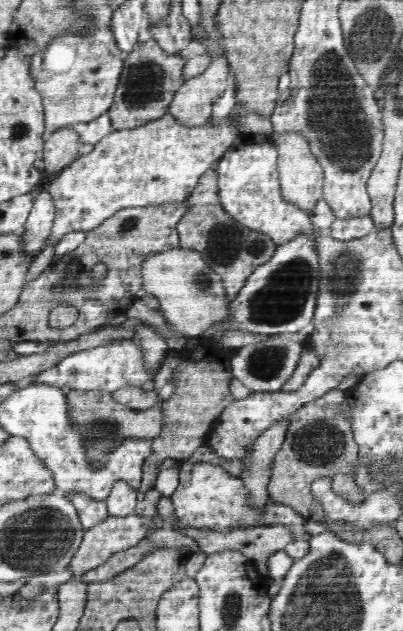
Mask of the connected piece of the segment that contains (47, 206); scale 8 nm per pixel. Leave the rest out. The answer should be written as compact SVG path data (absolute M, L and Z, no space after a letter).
M43 190L36 196L29 212L25 232L21 235L21 252L34 258L39 254L51 236L55 216L54 200L48 191Z

